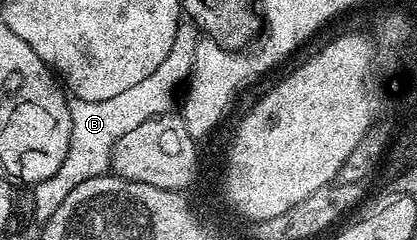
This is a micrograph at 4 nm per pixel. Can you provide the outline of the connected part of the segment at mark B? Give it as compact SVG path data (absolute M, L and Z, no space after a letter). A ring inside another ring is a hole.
M179 23L176 38L172 42L172 50L168 54L168 58L164 58L164 62L160 62L160 66L156 66L156 70L152 70L152 74L148 74L148 78L144 78L144 82L136 82L136 86L131 86L128 90L123 90L121 94L116 94L116 98L104 98L104 102L70 100L72 138L68 142L68 154L64 158L60 170L56 170L56 174L52 174L52 178L35 184L32 188L32 192L34 192L34 216L38 219L38 222L45 222L48 218L52 218L52 214L56 214L60 202L64 202L64 198L68 198L68 194L72 194L72 190L76 190L76 186L80 186L80 182L88 182L88 178L104 176L111 171L110 155L112 150L116 146L116 142L120 138L124 138L124 134L128 134L128 130L136 130L136 126L140 126L140 122L148 122L167 115L173 109L170 108L173 104L175 107L174 87L177 84L178 87L185 85L192 70L192 58L196 54L199 39L200 32L193 23Z

